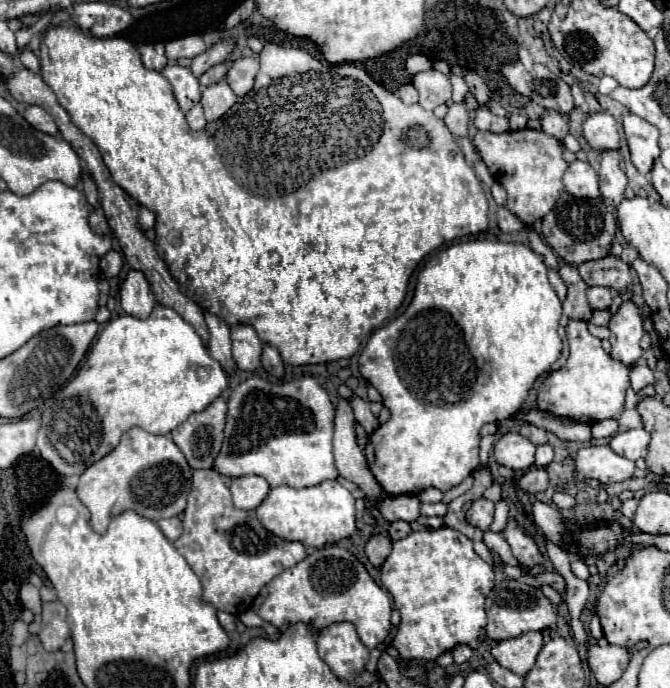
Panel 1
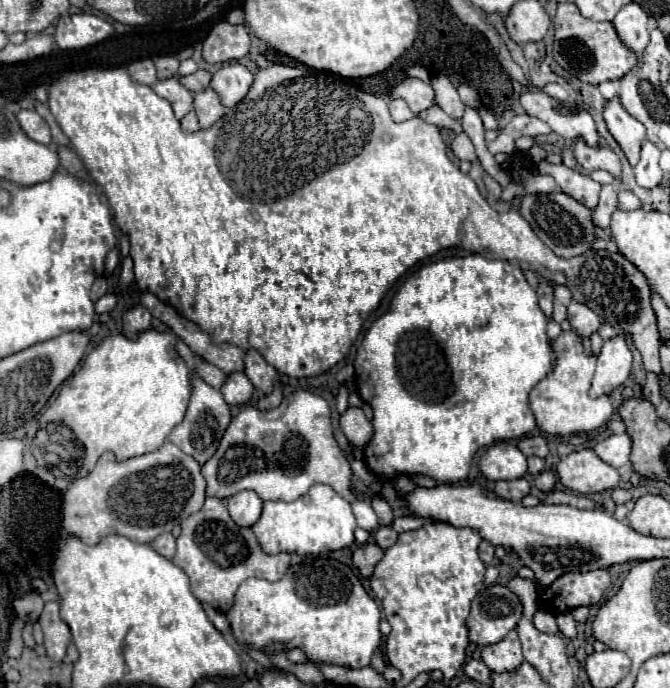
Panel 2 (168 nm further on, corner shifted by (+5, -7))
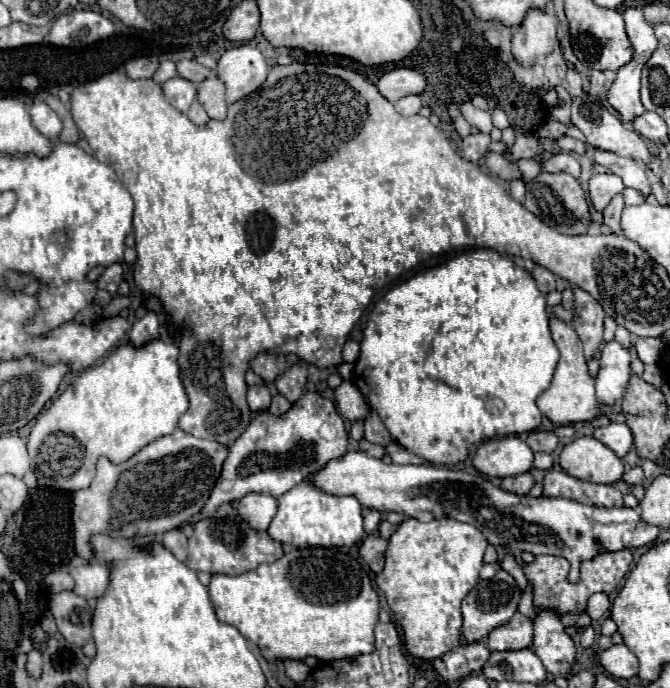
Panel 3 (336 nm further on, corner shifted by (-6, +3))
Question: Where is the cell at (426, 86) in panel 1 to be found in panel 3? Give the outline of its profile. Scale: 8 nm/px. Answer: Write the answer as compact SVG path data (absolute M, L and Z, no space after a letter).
M396 68L396 70L382 74L380 80L376 82L376 88L386 100L398 102L404 96L420 94L426 88L426 78L416 70Z

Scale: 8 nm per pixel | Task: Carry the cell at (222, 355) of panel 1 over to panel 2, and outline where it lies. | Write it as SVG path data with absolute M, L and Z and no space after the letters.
M231 372L225 378L225 384L221 386L221 394L225 396L227 404L231 406L241 406L251 400L253 394L253 384L243 372Z

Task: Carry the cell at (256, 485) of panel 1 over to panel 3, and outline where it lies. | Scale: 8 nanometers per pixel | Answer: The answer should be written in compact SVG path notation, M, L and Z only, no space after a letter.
M246 494L238 502L238 512L252 528L266 530L276 514L276 498L268 494Z

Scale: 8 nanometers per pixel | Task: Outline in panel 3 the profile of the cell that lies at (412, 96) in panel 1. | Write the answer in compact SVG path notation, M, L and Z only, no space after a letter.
M404 96L402 100L398 100L396 104L394 104L394 108L396 108L396 112L398 114L402 114L402 116L414 116L414 114L418 114L418 110L422 108L422 100L420 100L420 96Z

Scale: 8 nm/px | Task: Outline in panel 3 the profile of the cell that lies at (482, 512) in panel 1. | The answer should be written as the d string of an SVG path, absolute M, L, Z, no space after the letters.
M406 518L390 536L386 564L376 576L376 584L384 592L396 624L402 626L406 650L414 658L434 660L460 644L460 604L478 582L486 546L488 542L478 528L452 518L426 524Z

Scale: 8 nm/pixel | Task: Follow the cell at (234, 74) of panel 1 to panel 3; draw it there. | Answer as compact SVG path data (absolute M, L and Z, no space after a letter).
M246 44L226 50L218 60L216 74L226 86L228 104L234 104L264 84L268 64L258 48Z

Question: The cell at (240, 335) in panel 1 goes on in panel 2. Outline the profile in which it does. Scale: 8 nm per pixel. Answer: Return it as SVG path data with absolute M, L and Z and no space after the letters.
M255 350L245 352L245 376L251 380L251 384L263 392L271 392L275 378L279 376L273 366L265 362L265 358Z

